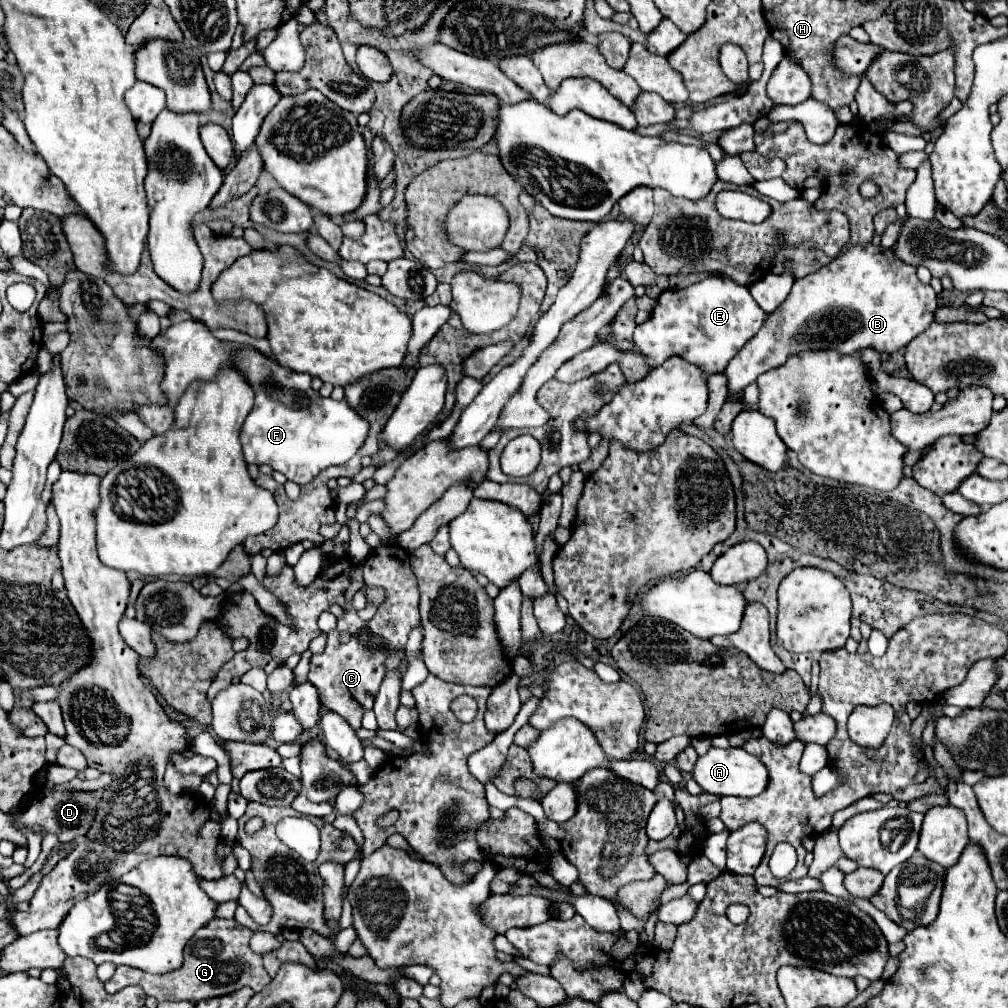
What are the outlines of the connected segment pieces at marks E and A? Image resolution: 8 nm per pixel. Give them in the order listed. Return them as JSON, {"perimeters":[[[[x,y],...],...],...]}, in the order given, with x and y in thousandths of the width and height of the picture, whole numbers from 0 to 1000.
{"perimeters":[[[[706,272],[677,288],[659,288],[651,300],[645,315],[629,327],[629,341],[649,363],[655,363],[665,353],[677,353],[704,371],[716,369],[722,357],[750,333],[760,317],[760,310],[752,306],[742,286],[730,282],[720,272]]],[[[706,740],[698,750],[694,750],[690,754],[688,764],[687,764],[687,772],[702,788],[708,788],[708,790],[738,790],[738,792],[744,792],[744,790],[752,790],[760,782],[762,766],[760,766],[758,758],[750,750],[742,748],[736,742],[716,744],[716,742],[708,742]]]]}

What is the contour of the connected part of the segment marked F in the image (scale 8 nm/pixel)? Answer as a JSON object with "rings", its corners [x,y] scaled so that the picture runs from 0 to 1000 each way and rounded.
{"rings":[[[187,317],[171,321],[151,335],[151,345],[163,357],[161,389],[165,393],[165,401],[141,403],[135,405],[135,411],[153,431],[169,427],[177,397],[190,379],[212,377],[216,367],[226,363],[238,369],[252,387],[252,405],[244,413],[238,429],[238,438],[246,460],[268,460],[286,476],[306,480],[321,464],[345,458],[365,433],[365,419],[359,417],[345,401],[319,395],[308,383],[308,373],[288,369],[288,365],[280,365],[272,355],[248,343],[216,337],[200,319]]]}

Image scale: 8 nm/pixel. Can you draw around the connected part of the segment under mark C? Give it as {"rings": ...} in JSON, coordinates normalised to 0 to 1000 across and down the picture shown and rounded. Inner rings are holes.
{"rings":[[[393,540],[371,544],[369,552],[359,560],[363,579],[379,581],[383,585],[383,597],[375,603],[367,617],[361,617],[353,605],[345,599],[343,609],[335,613],[335,621],[325,629],[323,645],[308,655],[306,677],[310,677],[323,702],[339,708],[349,720],[357,720],[357,702],[369,702],[371,690],[383,669],[383,651],[387,647],[401,647],[407,627],[417,619],[415,607],[415,579],[405,560],[405,548]],[[337,627],[347,627],[345,637],[337,637]]]}

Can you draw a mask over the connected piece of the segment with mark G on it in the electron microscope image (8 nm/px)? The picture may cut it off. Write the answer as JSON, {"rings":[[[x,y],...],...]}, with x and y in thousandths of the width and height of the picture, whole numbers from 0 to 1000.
{"rings":[[[212,911],[204,921],[198,921],[183,940],[183,956],[181,960],[165,966],[149,966],[129,958],[117,958],[113,968],[105,974],[105,984],[113,986],[129,976],[139,978],[145,988],[153,988],[157,994],[161,992],[188,992],[198,994],[200,990],[222,988],[242,978],[248,978],[252,984],[258,984],[270,970],[260,958],[260,948],[252,946],[246,938],[250,923],[238,919],[234,913],[218,913]]]}

